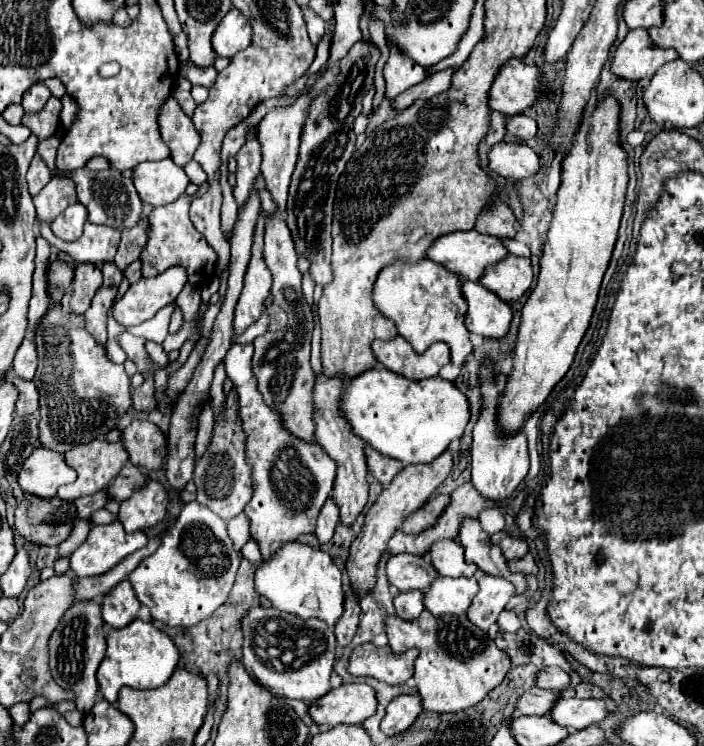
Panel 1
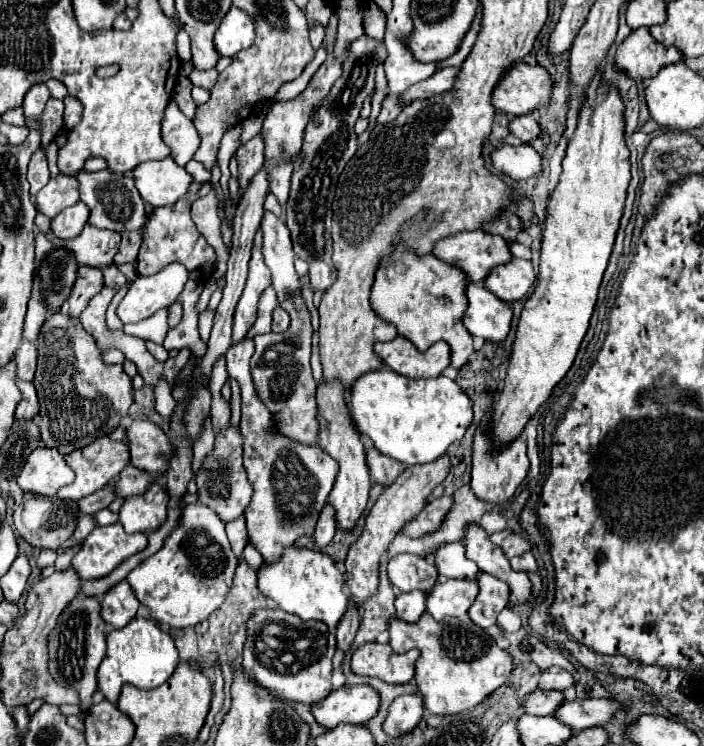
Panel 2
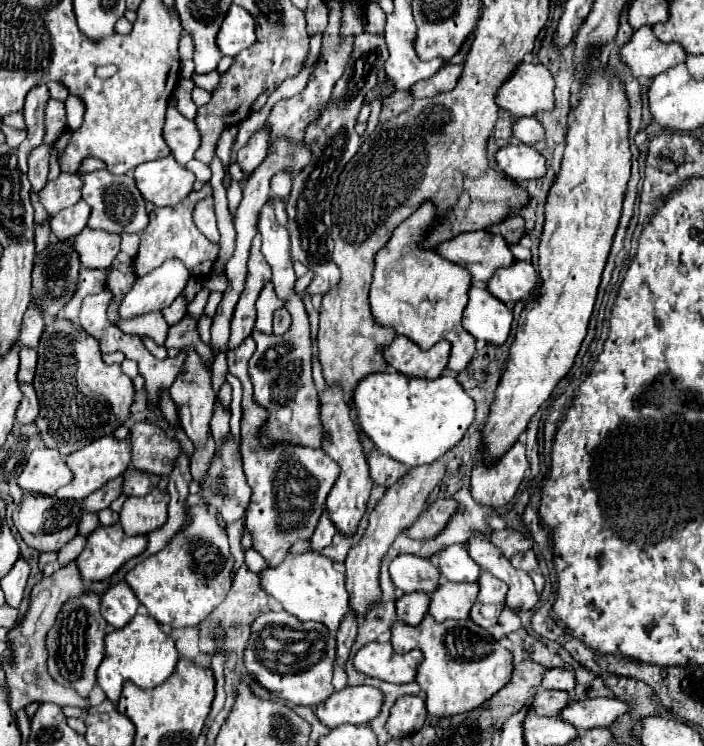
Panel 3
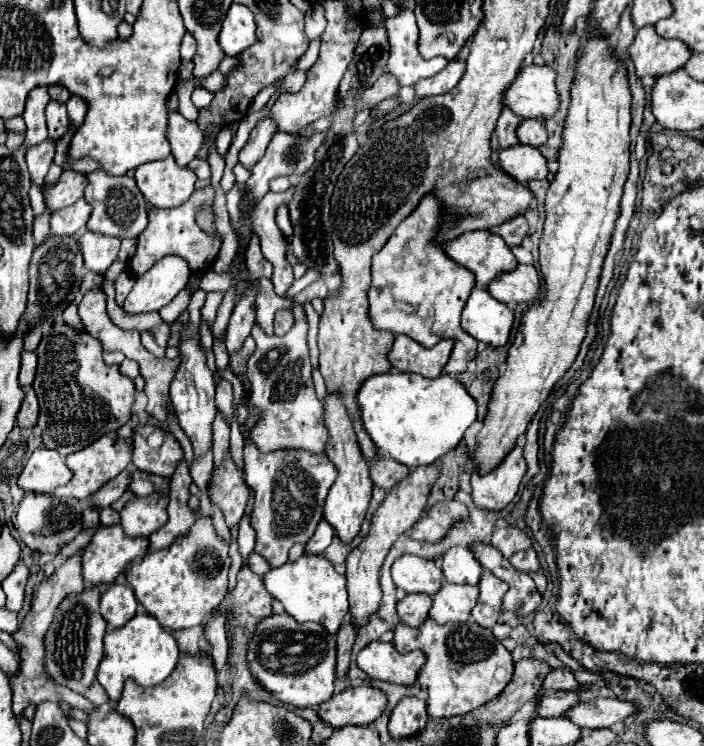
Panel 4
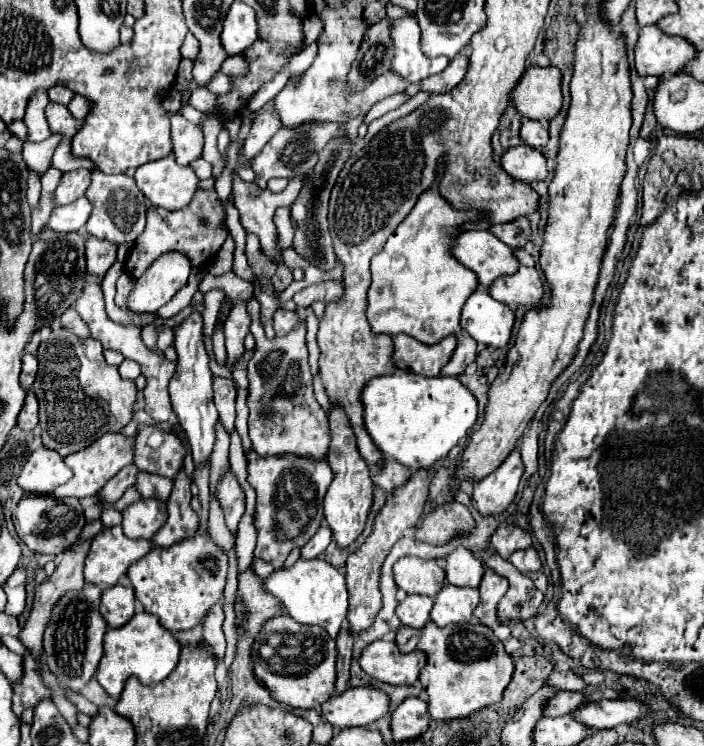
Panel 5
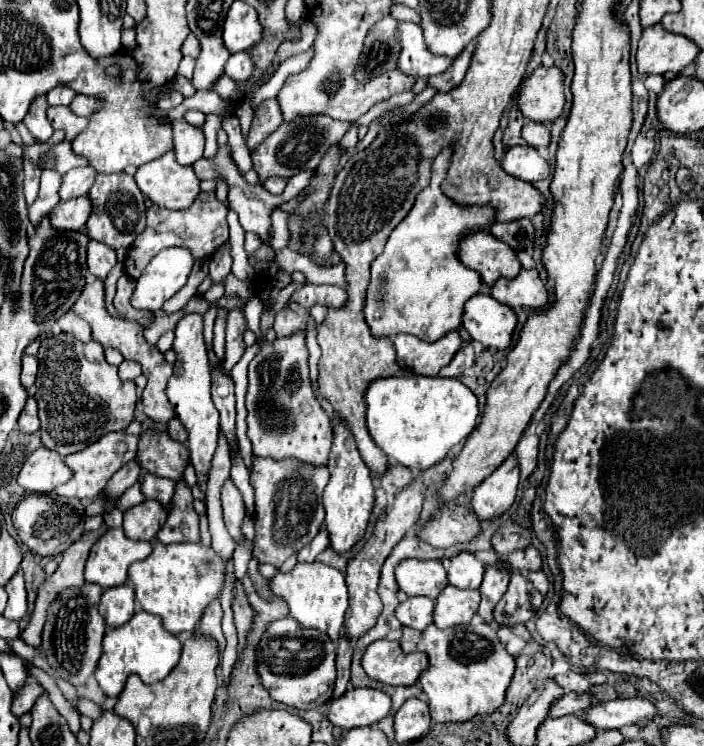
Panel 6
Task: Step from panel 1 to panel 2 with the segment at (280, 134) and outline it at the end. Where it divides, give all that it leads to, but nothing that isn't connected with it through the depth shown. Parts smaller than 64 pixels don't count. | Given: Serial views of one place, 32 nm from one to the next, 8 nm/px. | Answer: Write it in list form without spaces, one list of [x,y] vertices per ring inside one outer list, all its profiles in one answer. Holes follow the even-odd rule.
[[[336,16],[330,18],[330,24],[326,28],[326,50],[328,50],[328,60],[322,64],[322,68],[312,76],[308,88],[298,94],[296,98],[288,100],[288,102],[278,102],[270,108],[270,112],[266,114],[264,122],[262,122],[262,138],[264,138],[264,168],[268,172],[268,184],[270,184],[270,192],[278,198],[280,206],[286,204],[288,200],[288,190],[290,190],[290,176],[294,170],[294,158],[300,152],[302,146],[302,134],[304,134],[304,126],[308,124],[308,120],[314,114],[314,108],[328,96],[334,80],[342,74],[342,58],[334,58],[332,56],[332,48],[334,48],[334,36],[336,36]]]

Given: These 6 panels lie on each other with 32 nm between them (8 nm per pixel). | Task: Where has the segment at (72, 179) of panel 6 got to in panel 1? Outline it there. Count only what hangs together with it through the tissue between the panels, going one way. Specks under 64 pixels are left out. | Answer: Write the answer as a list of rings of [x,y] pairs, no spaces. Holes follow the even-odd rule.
[[[60,176],[52,178],[38,196],[34,196],[36,220],[52,222],[60,212],[64,212],[70,204],[76,202],[76,190],[72,180],[64,180]]]

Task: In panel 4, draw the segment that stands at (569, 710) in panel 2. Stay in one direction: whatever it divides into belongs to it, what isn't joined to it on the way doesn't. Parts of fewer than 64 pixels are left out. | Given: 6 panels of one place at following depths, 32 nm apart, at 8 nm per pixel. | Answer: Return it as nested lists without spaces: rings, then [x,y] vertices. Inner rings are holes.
[[[596,698],[574,704],[572,712],[564,712],[564,716],[568,716],[568,720],[572,720],[582,730],[596,730],[596,728],[612,728],[612,724],[622,722],[634,712],[636,708],[630,702],[618,698]]]

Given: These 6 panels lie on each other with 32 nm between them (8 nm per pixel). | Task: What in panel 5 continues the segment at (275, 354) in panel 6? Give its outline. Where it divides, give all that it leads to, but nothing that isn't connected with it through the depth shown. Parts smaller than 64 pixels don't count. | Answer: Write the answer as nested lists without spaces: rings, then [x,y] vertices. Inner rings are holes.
[[[298,324],[288,336],[274,336],[266,338],[262,332],[252,332],[256,340],[256,350],[248,362],[248,428],[250,428],[250,440],[254,450],[260,456],[266,454],[298,454],[308,456],[314,460],[326,458],[328,446],[330,446],[330,430],[328,430],[328,416],[314,398],[312,390],[312,374],[308,366],[308,348],[306,348],[306,324]]]

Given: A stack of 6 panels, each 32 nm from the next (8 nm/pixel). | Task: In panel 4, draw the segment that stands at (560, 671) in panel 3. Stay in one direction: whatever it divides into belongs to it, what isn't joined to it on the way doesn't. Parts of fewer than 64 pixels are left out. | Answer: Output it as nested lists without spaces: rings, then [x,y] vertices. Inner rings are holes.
[[[556,668],[550,670],[548,676],[544,678],[542,688],[550,688],[550,690],[578,690],[578,680],[574,678],[574,674],[568,668]]]

